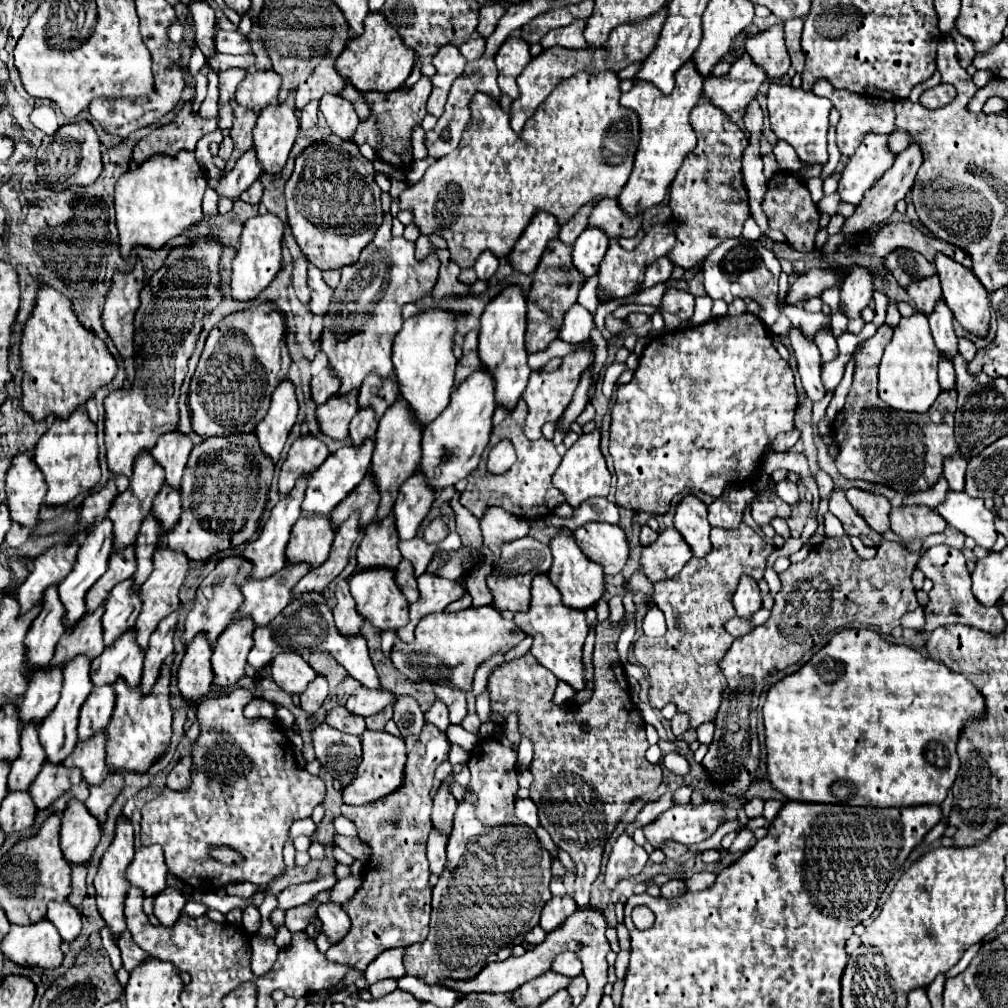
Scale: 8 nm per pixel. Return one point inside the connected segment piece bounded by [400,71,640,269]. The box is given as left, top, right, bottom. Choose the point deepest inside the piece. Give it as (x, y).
(580, 144)

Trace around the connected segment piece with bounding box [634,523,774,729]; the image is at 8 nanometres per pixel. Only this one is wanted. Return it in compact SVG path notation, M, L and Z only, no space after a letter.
M742 523L740 529L730 529L730 531L712 529L712 551L704 559L694 559L692 557L684 565L684 569L680 571L680 581L672 579L672 581L662 581L662 583L654 585L652 603L664 613L668 631L658 639L648 639L646 635L642 635L634 643L634 655L636 655L638 663L648 669L648 677L650 677L650 683L652 683L652 687L648 691L648 697L650 697L650 703L656 709L662 709L664 705L674 703L680 713L688 715L692 729L698 729L702 723L708 723L708 721L716 719L720 699L722 699L722 691L726 687L726 679L720 673L718 663L734 641L724 629L726 621L730 621L734 617L732 595L734 595L736 585L738 585L742 575L750 575L754 581L760 581L764 577L766 559L772 551L774 551L772 541L766 539L766 537L760 537L746 523Z

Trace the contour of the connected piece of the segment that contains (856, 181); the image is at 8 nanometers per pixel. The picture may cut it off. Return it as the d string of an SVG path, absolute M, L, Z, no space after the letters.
M870 133L862 139L856 153L848 159L840 181L838 181L838 195L842 203L858 205L868 189L892 167L896 159L894 153L886 147L888 135Z

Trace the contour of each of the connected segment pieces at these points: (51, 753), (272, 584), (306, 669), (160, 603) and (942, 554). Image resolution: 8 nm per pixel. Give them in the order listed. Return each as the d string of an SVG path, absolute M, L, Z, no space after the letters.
M84 655L76 657L74 661L70 661L64 667L62 677L64 677L62 697L60 697L56 709L42 721L42 725L38 729L40 743L42 743L44 751L46 751L46 761L50 761L52 765L62 765L64 759L76 749L76 745L78 745L78 731L76 731L76 727L78 727L78 713L80 713L82 703L88 699L88 695L94 689L92 681L90 681L90 661Z
M286 565L280 573L264 581L244 581L240 591L244 601L236 611L234 619L248 617L254 621L254 627L266 627L272 619L292 601L294 585L308 573L308 565Z
M296 651L280 653L270 665L270 675L274 683L288 695L304 693L304 689L316 677L314 669Z
M162 545L160 549L156 549L156 557L154 557L154 571L148 577L148 581L140 587L140 599L142 599L142 611L136 619L136 641L140 641L140 649L148 649L148 637L152 635L152 631L156 629L156 625L168 617L170 613L174 613L180 607L180 599L178 599L178 589L186 577L188 571L188 561L184 553L176 553L172 551L168 545Z
M938 545L932 547L924 553L924 557L918 563L918 569L924 571L924 575L934 583L932 591L930 591L930 601L924 607L924 615L926 615L926 625L922 631L930 633L936 627L942 625L950 625L950 623L962 623L962 625L970 625L976 627L980 631L986 633L1002 633L1006 629L1006 621L1000 613L1000 609L994 607L984 607L976 601L976 597L972 595L972 583L970 583L970 573L966 569L966 559L962 555L962 551L946 547L946 545Z

